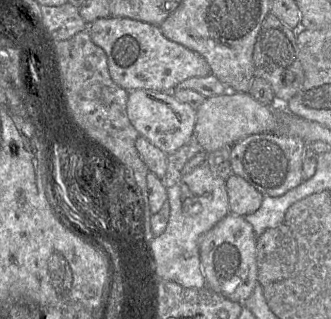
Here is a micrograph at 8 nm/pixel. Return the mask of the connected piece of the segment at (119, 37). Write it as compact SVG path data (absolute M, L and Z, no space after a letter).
M100 18L88 26L92 42L103 49L107 56L111 79L126 91L148 89L172 92L177 85L189 78L204 77L211 73L208 62L198 53L166 38L157 25L129 18Z

